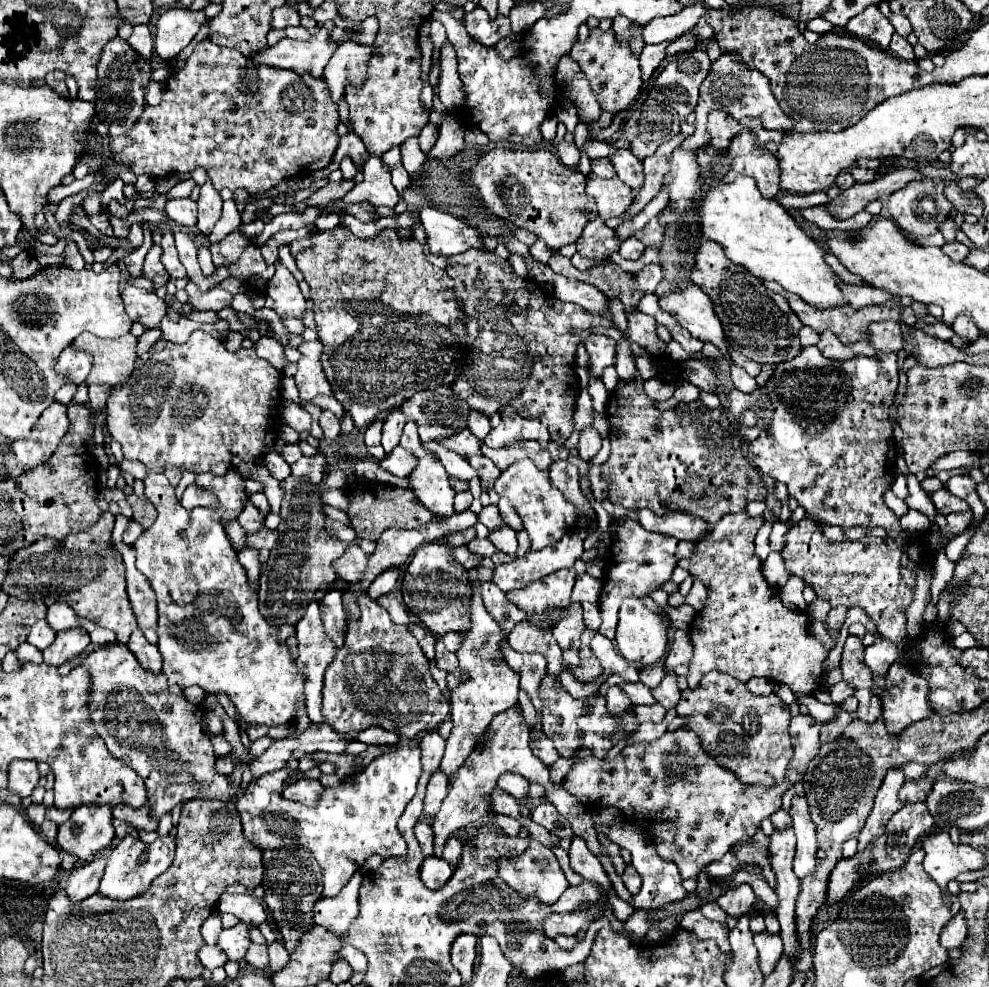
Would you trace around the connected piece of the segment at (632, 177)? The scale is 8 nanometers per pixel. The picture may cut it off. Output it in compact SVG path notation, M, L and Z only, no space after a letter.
M618 150L614 156L610 156L616 174L620 180L624 180L630 188L638 190L642 188L642 160L638 160L630 150Z

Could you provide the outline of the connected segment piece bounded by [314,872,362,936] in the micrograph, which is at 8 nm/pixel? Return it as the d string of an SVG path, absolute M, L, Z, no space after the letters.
M356 872L350 878L350 882L342 888L340 896L336 896L336 898L320 898L314 904L314 922L328 928L328 930L334 930L340 936L344 936L348 926L356 918L356 912L358 912L356 894L358 894L360 882L362 882L362 874Z

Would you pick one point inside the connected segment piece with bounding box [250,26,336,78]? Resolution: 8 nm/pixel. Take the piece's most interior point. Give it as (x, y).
(312, 55)

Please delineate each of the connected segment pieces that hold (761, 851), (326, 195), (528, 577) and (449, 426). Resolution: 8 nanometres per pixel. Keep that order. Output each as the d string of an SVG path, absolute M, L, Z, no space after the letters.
M760 830L750 838L750 844L742 844L742 848L738 848L738 858L742 860L742 864L758 864L762 868L764 880L770 888L774 888L774 872L768 860L768 844L770 838Z
M340 180L340 182L330 182L328 186L320 188L318 192L314 192L310 198L308 198L308 204L310 206L318 206L318 204L328 204L328 202L334 202L338 198L342 198L344 194L348 194L352 188L356 186L354 180Z
M568 532L558 544L546 546L538 552L532 550L524 558L496 566L494 584L504 592L524 588L532 580L540 580L562 568L572 568L576 558L582 556L582 550L582 538L576 532Z
M438 386L416 392L402 404L402 412L418 424L422 442L438 442L466 428L470 406L458 400L452 388Z

